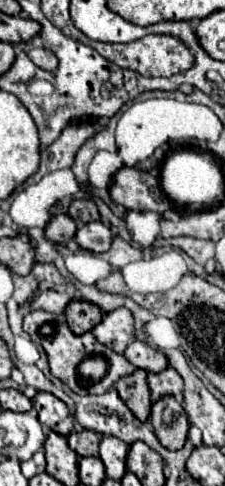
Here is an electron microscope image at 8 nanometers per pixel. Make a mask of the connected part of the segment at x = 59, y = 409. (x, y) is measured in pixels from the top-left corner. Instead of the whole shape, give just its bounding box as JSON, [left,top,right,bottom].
[34,393,74,435]

